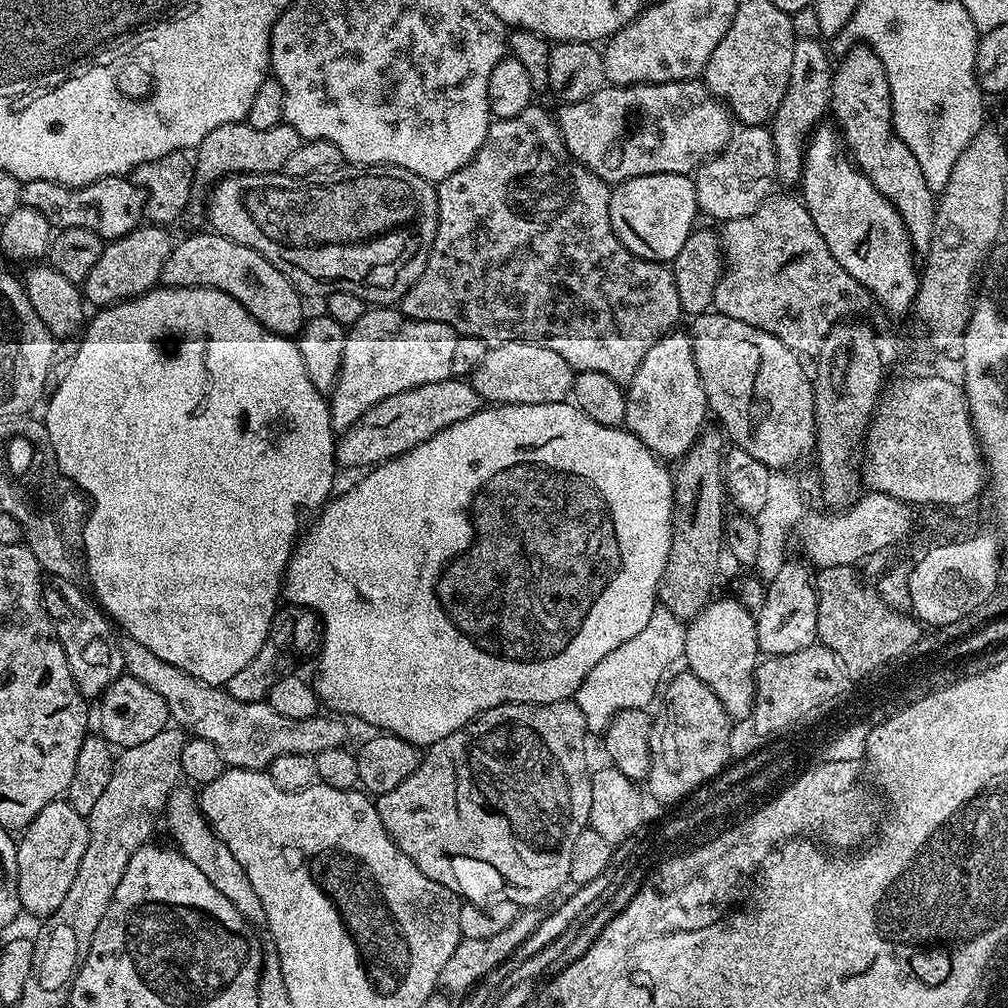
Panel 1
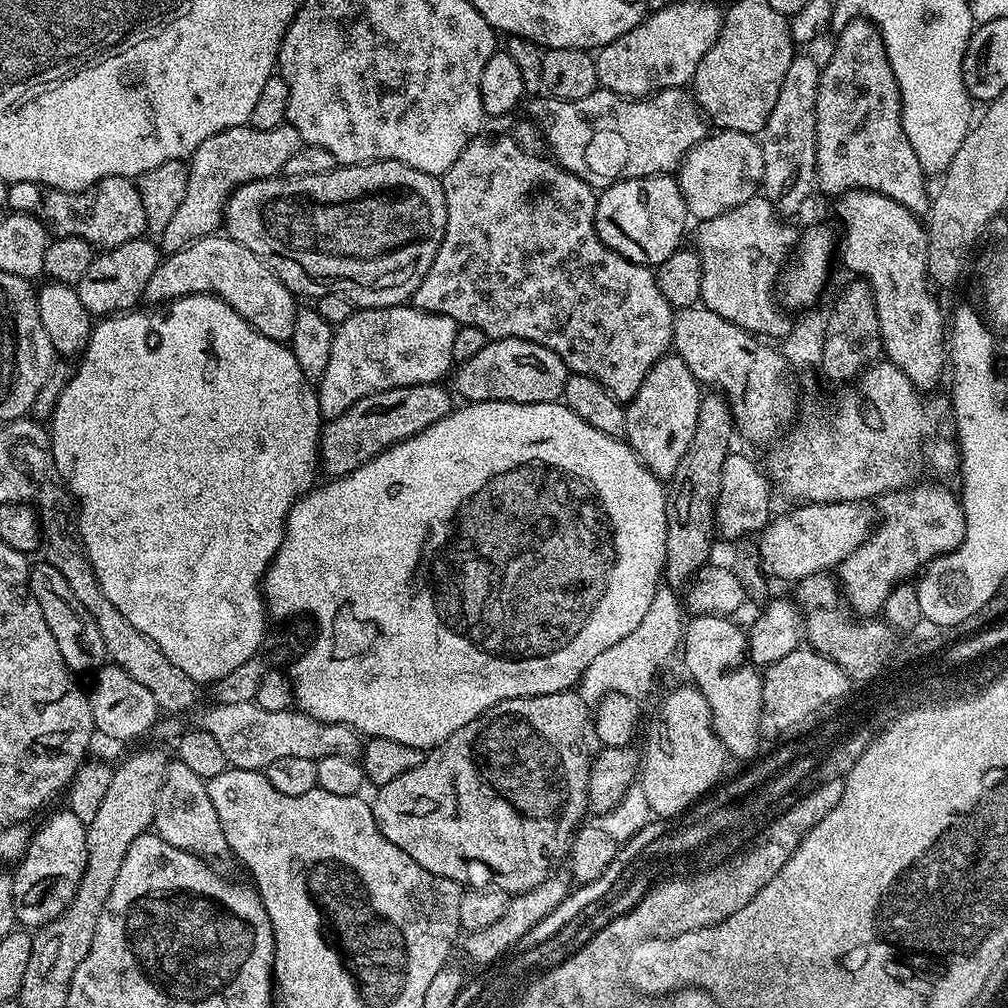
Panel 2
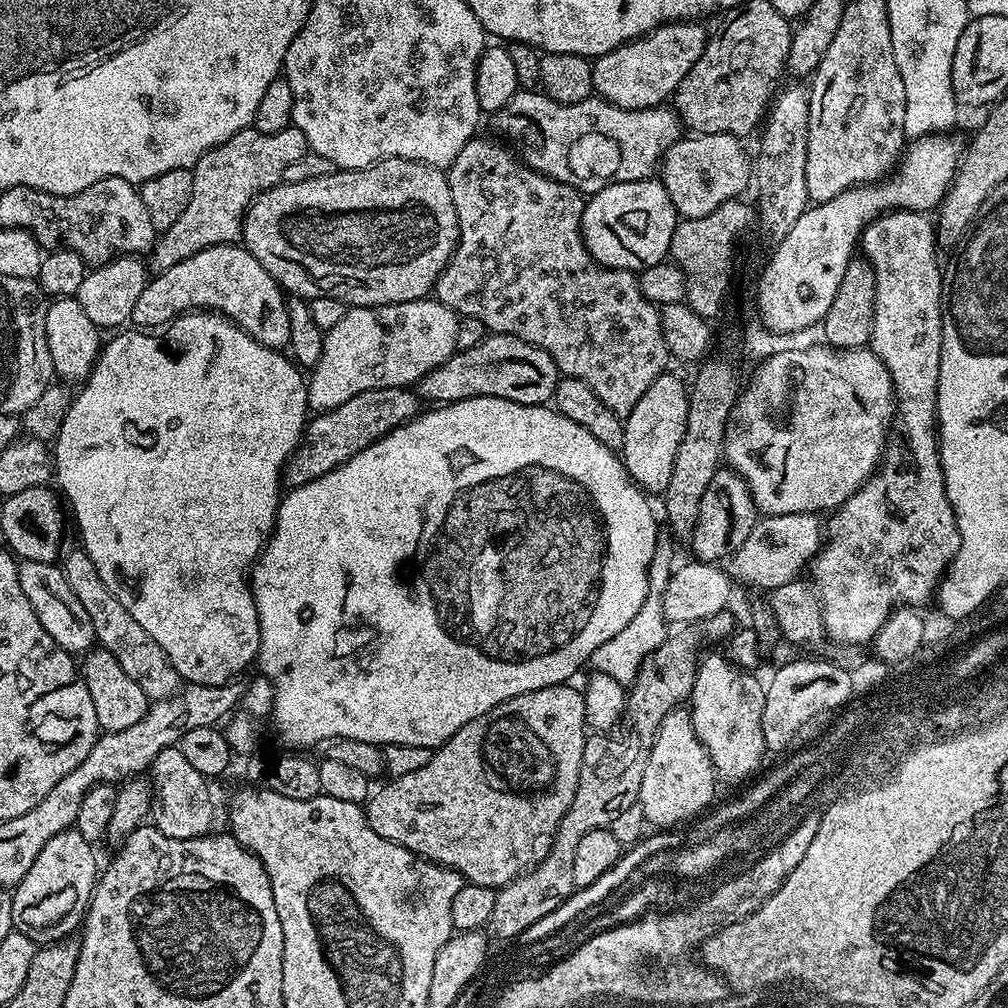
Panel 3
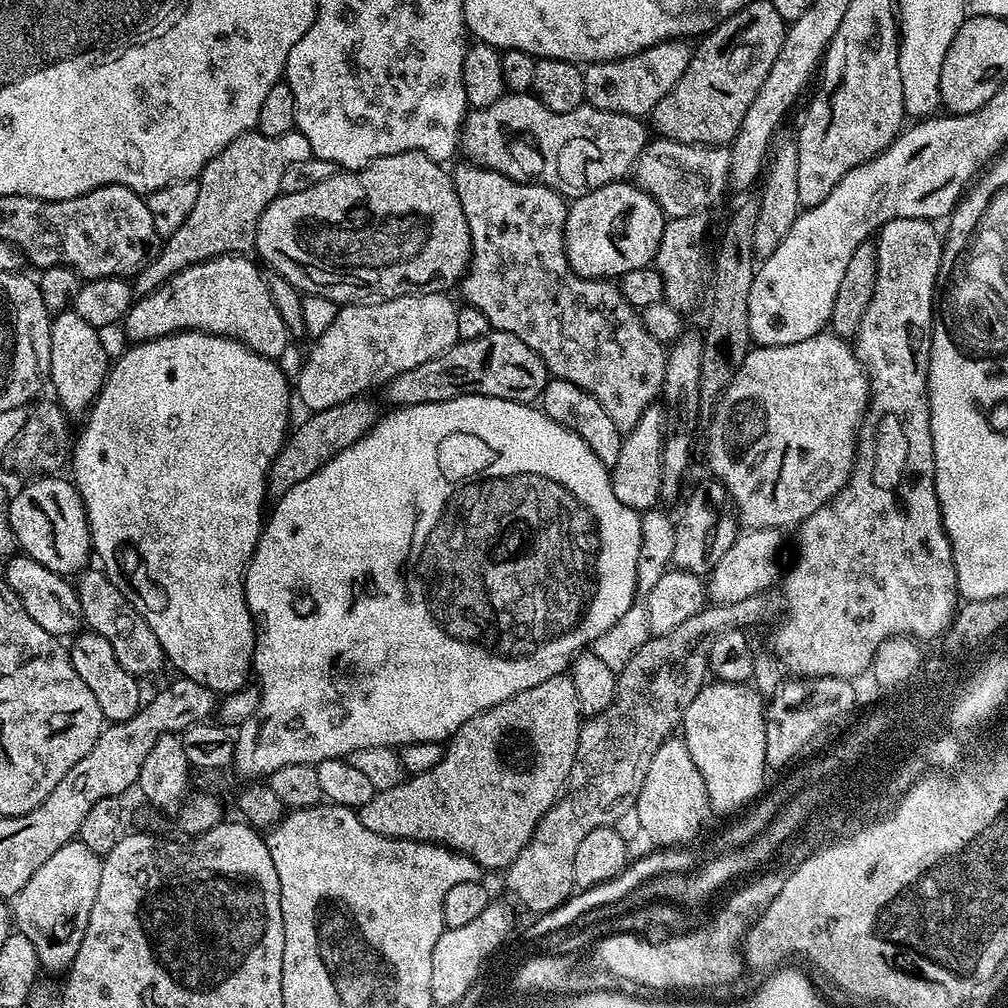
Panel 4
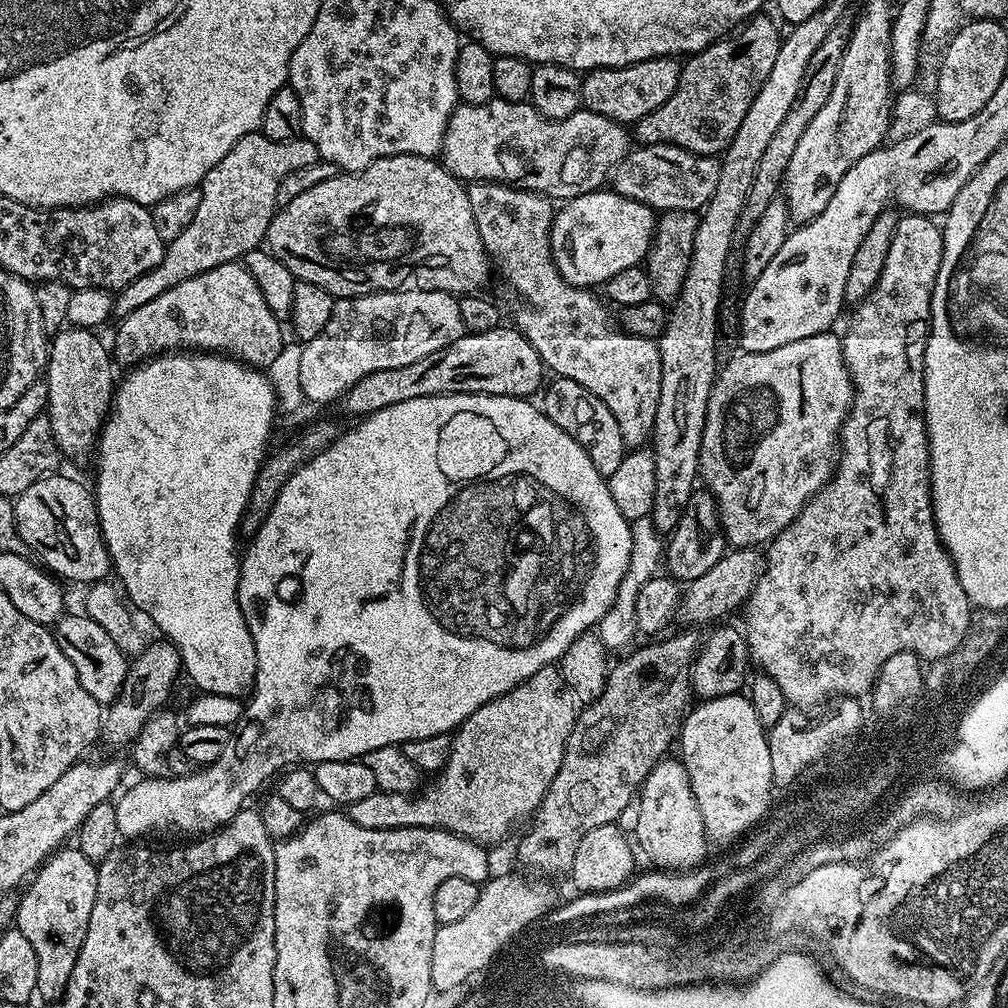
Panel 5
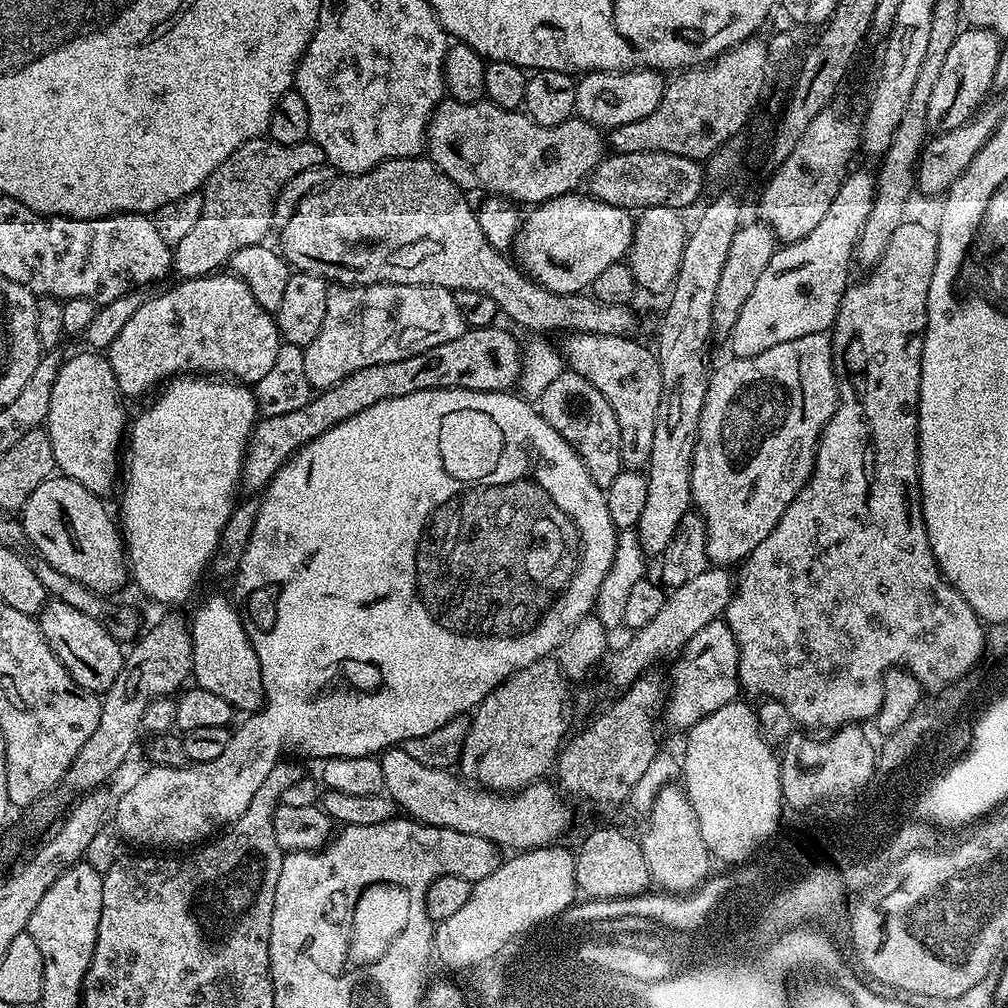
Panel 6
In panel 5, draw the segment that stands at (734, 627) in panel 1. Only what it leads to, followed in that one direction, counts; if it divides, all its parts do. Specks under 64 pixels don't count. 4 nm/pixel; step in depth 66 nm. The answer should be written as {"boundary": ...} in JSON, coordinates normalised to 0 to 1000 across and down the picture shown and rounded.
{"boundary":[[[731,688],[691,697],[675,719],[673,742],[674,738],[674,749],[683,766],[703,834],[710,836],[711,833],[722,839],[742,829],[739,822],[746,817],[746,813],[750,813],[750,810],[754,810],[754,806],[758,806],[758,798],[762,798],[762,778],[766,775],[762,728],[752,708],[748,708],[745,694],[741,689]]]}

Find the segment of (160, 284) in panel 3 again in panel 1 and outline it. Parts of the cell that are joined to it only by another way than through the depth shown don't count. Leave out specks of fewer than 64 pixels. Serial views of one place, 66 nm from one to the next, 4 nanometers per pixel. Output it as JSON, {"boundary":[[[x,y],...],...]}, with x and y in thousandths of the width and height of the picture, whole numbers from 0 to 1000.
{"boundary":[[[203,228],[195,234],[187,234],[183,239],[176,241],[172,245],[169,256],[165,256],[165,264],[161,264],[159,273],[159,282],[168,286],[211,286],[220,288],[228,292],[249,313],[258,320],[264,327],[275,329],[278,333],[287,335],[293,334],[298,326],[302,324],[304,311],[302,311],[302,302],[299,291],[295,290],[294,285],[272,265],[260,252],[248,248],[248,244],[240,244],[223,234],[217,234],[216,231]]]}

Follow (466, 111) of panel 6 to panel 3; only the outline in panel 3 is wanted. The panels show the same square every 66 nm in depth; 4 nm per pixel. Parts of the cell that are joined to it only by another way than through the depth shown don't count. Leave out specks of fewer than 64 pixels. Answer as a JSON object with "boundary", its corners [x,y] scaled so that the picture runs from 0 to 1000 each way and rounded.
{"boundary":[[[536,89],[512,91],[504,106],[491,112],[490,119],[498,134],[516,139],[516,147],[520,150],[519,162],[539,175],[573,188],[576,192],[586,192],[613,181],[644,178],[652,170],[661,149],[665,149],[665,145],[669,145],[669,141],[677,135],[676,118],[663,105],[621,109],[594,97],[559,103],[550,101]]]}

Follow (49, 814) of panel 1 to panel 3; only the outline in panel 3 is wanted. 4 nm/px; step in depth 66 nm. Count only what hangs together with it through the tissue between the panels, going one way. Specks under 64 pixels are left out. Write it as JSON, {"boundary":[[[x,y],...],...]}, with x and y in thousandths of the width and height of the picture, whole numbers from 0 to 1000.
{"boundary":[[[74,819],[54,827],[54,831],[42,839],[42,847],[34,851],[34,859],[30,859],[26,871],[22,871],[12,885],[12,919],[15,924],[43,938],[70,930],[71,924],[82,918],[97,872],[91,841],[92,838],[81,831]]]}

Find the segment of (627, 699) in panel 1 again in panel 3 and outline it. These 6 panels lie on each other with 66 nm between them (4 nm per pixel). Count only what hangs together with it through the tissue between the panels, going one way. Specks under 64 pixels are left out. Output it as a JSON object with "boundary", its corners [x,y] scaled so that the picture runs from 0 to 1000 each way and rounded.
{"boundary":[[[652,531],[649,554],[643,563],[643,588],[641,597],[637,597],[637,605],[633,605],[633,609],[629,609],[624,620],[615,625],[613,629],[609,629],[605,637],[597,637],[597,641],[593,641],[593,645],[589,645],[587,650],[586,662],[592,667],[603,669],[614,679],[626,680],[640,653],[649,645],[653,645],[653,641],[657,641],[657,637],[665,629],[665,619],[659,614],[658,609],[658,589],[669,566],[667,539],[669,536],[666,531]]]}

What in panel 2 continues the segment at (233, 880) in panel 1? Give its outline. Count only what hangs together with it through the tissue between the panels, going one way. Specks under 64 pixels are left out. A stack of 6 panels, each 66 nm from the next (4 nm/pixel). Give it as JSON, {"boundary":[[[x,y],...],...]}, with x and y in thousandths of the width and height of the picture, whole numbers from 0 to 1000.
{"boundary":[[[177,752],[168,757],[161,784],[155,789],[153,824],[162,833],[169,835],[169,839],[177,839],[179,843],[190,845],[207,855],[227,852],[226,836],[220,827],[212,798],[208,796],[204,775]]]}

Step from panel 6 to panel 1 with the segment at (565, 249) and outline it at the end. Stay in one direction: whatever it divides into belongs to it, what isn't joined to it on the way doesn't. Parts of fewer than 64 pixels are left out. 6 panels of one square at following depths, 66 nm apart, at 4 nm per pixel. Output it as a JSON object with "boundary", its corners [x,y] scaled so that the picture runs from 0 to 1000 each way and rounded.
{"boundary":[[[650,171],[617,179],[607,187],[607,195],[603,198],[603,219],[609,232],[617,240],[617,244],[625,248],[625,252],[638,258],[666,260],[677,248],[677,244],[681,244],[681,236],[688,229],[688,223],[691,221],[690,214],[692,215],[690,180],[683,173]]]}

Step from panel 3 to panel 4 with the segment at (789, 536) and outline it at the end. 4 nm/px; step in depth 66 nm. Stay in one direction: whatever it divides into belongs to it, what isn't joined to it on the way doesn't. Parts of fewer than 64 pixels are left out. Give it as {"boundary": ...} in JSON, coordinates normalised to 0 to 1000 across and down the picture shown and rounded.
{"boundary":[[[744,524],[731,531],[728,542],[716,550],[712,562],[708,562],[700,572],[701,594],[707,599],[727,599],[736,593],[752,591],[767,582],[775,574],[774,543],[779,529],[772,524]]]}

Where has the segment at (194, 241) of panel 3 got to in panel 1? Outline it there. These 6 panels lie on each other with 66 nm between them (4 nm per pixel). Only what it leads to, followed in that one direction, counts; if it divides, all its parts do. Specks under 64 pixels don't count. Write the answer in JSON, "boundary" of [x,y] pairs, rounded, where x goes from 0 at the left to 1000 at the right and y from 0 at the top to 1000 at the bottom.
{"boundary":[[[244,121],[236,123],[218,123],[192,148],[192,175],[203,185],[220,179],[224,175],[233,175],[239,171],[278,171],[284,157],[296,149],[300,136],[296,129],[279,122],[268,129],[252,129]]]}

